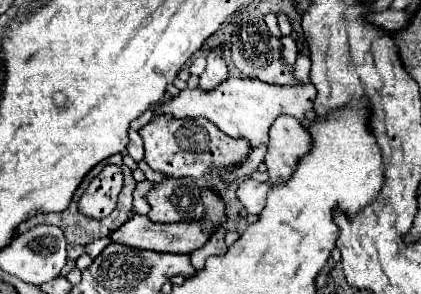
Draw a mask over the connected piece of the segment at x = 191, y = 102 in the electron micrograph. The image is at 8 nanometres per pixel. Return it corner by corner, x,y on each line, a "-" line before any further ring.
230,77
224,83
220,83
212,91
202,89
184,89
178,97
166,101
162,107
158,107
154,113
164,113
170,117
206,117
212,121
220,131
232,137
244,137
252,147
268,145
268,129
280,115
292,115
298,121
304,121
306,111
312,109
312,99
316,97
316,89
312,85
302,87
280,87
280,85
268,85
256,79
238,79

